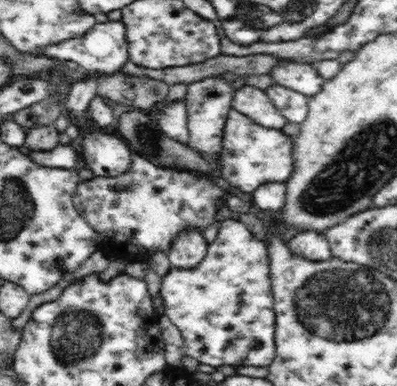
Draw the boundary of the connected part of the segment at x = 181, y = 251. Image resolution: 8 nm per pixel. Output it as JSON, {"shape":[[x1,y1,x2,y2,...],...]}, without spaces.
{"shape":[[189,228,173,242,167,255,173,267,194,269,204,259,208,247,204,233,200,234,194,228]]}

